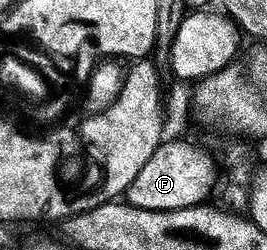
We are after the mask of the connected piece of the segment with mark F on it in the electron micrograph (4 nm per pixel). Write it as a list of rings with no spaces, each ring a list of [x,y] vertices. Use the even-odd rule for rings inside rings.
[[[187,140],[164,141],[126,191],[126,201],[137,206],[138,209],[157,210],[158,212],[204,205],[208,201],[206,199],[210,196],[217,178],[215,174],[194,174],[192,170],[185,172],[185,156],[192,156],[201,151],[198,145],[188,142]]]

